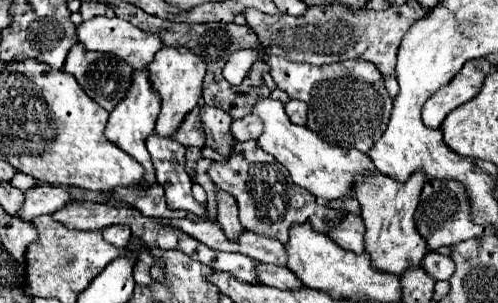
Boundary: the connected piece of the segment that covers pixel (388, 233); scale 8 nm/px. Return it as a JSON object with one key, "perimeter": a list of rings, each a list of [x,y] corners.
{"perimeter":[[[377,169],[371,173],[357,175],[355,195],[357,195],[357,201],[361,203],[361,219],[365,221],[365,227],[367,227],[367,233],[365,233],[367,253],[371,257],[371,263],[377,269],[401,275],[407,267],[419,265],[423,255],[427,253],[423,237],[417,233],[415,221],[413,221],[413,213],[419,203],[425,181],[427,177],[421,171],[413,173],[405,183],[389,179],[389,175],[383,175]]]}

